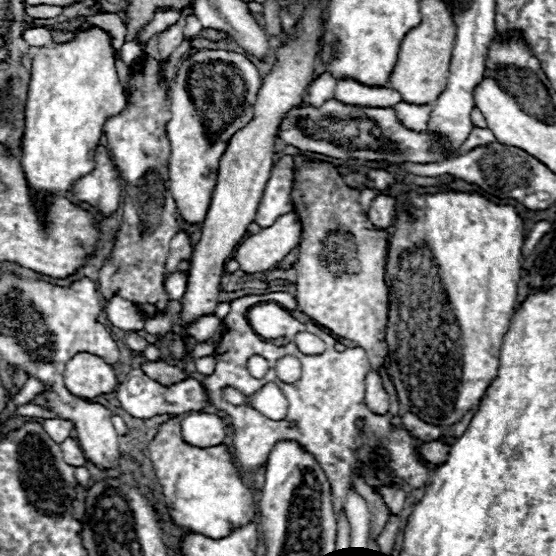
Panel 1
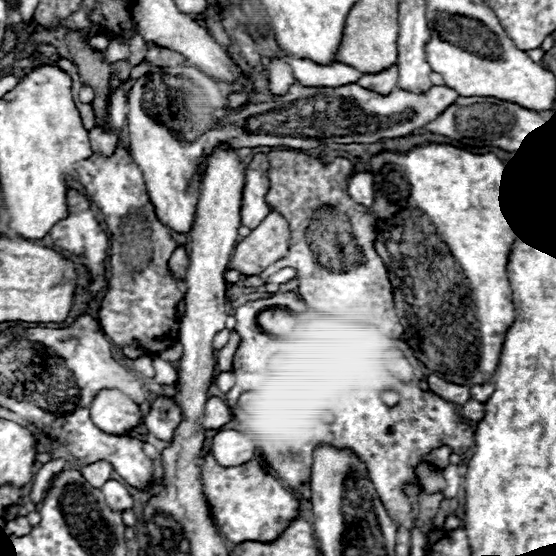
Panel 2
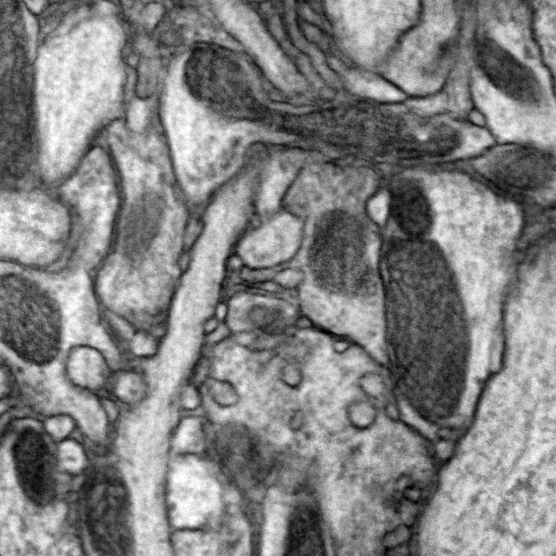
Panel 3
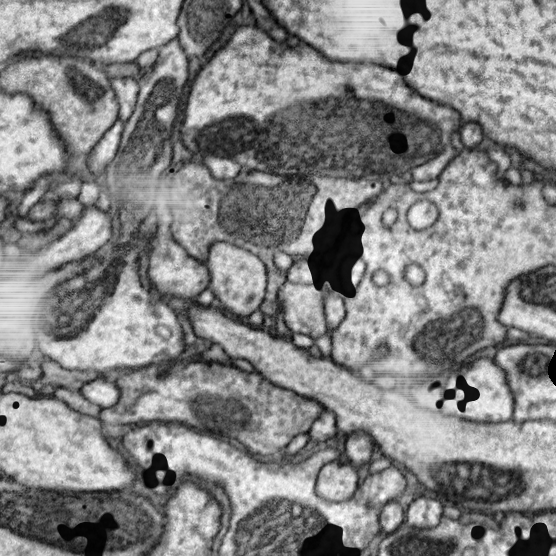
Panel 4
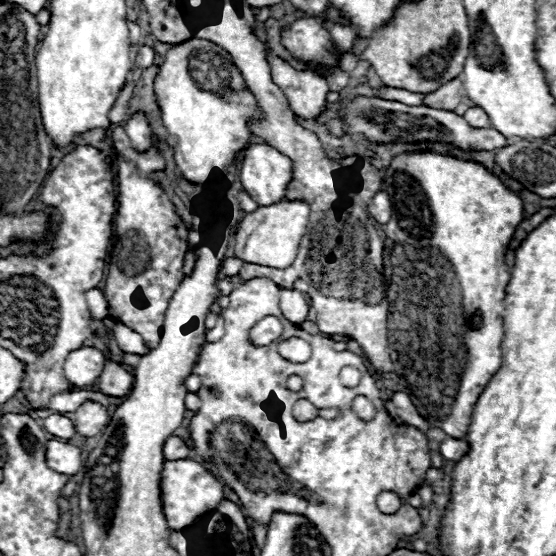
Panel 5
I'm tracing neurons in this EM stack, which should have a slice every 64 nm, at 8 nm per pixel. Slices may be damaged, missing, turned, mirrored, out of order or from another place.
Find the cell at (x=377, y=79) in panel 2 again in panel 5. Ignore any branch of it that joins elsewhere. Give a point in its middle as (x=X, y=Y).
(x=445, y=99)

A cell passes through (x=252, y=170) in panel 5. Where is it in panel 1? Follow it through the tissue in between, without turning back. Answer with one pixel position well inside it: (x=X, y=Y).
(x=276, y=202)

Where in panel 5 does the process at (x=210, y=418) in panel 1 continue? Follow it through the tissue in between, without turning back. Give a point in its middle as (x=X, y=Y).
(x=177, y=448)

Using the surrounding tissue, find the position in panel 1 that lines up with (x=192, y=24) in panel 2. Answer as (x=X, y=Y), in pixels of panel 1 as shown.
(x=251, y=11)

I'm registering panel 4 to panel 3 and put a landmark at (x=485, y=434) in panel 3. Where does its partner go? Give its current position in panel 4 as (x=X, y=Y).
(x=463, y=96)

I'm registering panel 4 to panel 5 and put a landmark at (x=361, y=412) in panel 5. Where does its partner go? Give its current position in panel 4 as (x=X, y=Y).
(x=423, y=216)

